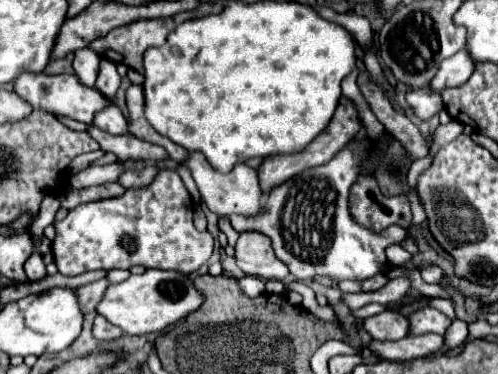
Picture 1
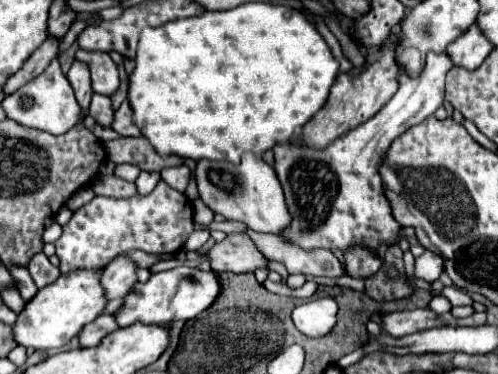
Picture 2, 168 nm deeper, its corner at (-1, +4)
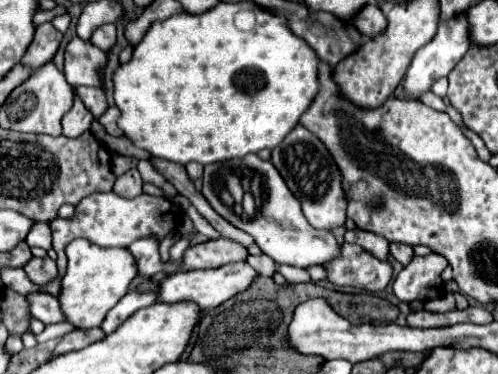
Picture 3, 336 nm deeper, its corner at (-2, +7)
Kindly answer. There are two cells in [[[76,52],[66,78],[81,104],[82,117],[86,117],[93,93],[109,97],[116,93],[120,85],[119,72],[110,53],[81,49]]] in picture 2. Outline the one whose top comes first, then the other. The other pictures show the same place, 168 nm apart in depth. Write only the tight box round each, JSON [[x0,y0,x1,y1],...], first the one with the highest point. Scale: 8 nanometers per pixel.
[[74,49,120,96],[66,60,94,117]]

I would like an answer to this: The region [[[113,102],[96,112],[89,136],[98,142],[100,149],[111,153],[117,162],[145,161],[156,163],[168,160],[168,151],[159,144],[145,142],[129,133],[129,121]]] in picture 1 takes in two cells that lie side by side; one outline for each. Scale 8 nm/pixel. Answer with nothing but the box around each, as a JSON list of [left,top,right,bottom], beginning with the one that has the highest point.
[[92,102,129,135],[87,124,168,163]]

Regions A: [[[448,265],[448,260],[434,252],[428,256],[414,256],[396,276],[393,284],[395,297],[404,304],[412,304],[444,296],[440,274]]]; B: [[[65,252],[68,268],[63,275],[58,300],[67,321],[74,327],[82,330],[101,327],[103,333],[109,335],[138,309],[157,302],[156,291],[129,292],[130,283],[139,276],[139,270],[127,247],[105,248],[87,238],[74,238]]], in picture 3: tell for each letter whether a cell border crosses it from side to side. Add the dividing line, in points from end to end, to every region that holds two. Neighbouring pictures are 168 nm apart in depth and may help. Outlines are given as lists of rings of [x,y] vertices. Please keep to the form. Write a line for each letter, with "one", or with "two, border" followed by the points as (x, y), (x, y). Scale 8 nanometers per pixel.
A: one
B: two, border (128, 291), (105, 314), (100, 326)

